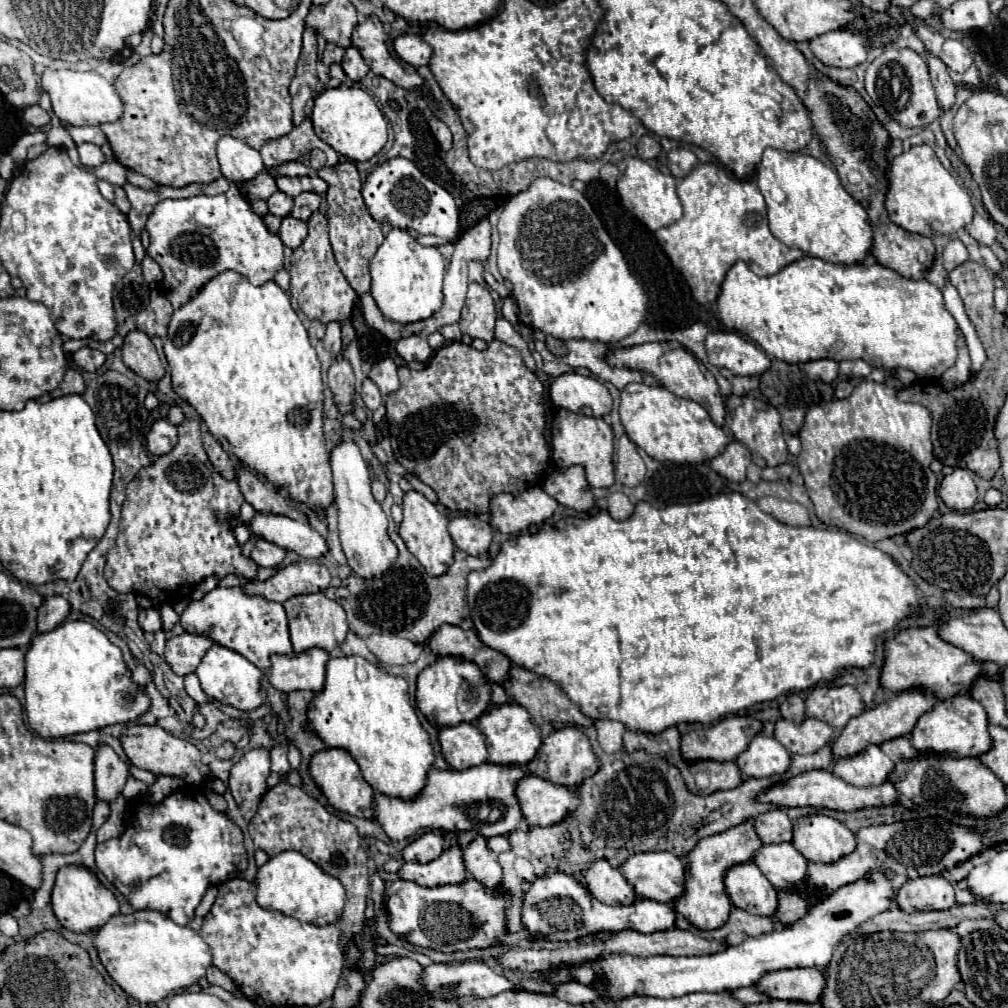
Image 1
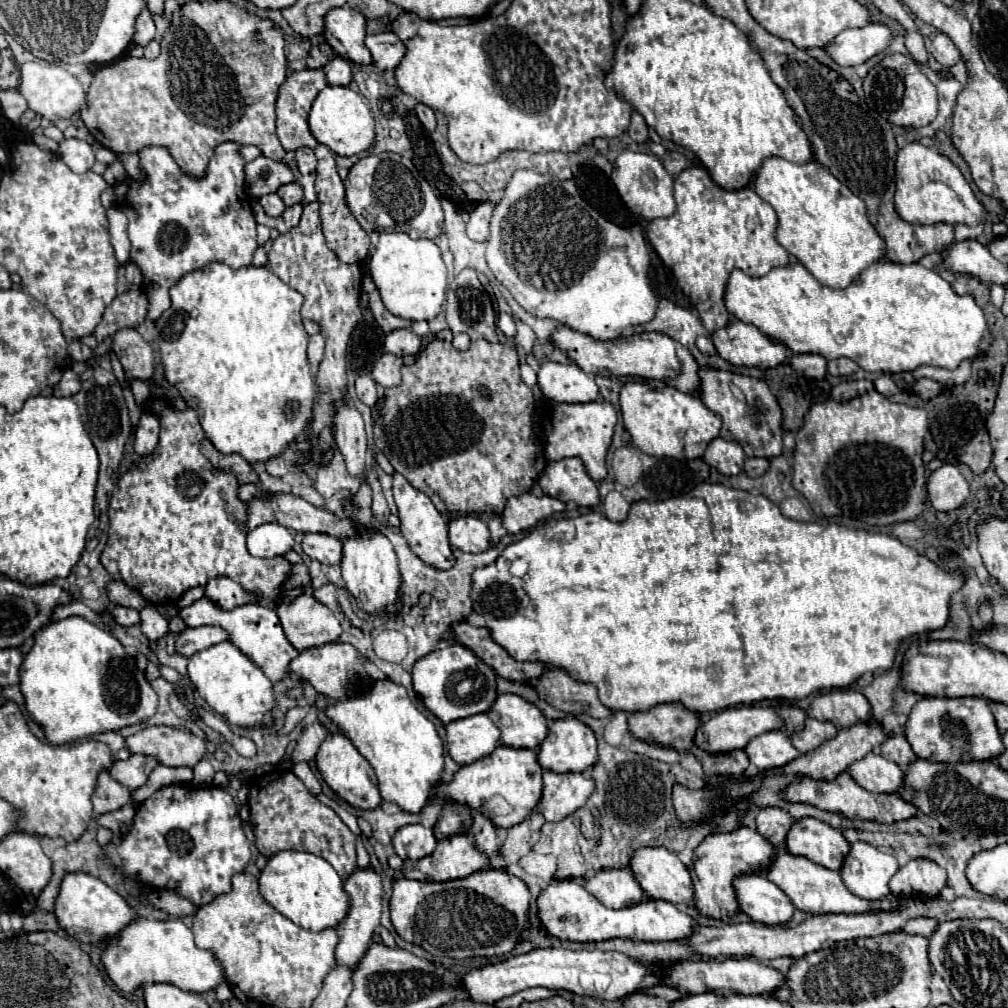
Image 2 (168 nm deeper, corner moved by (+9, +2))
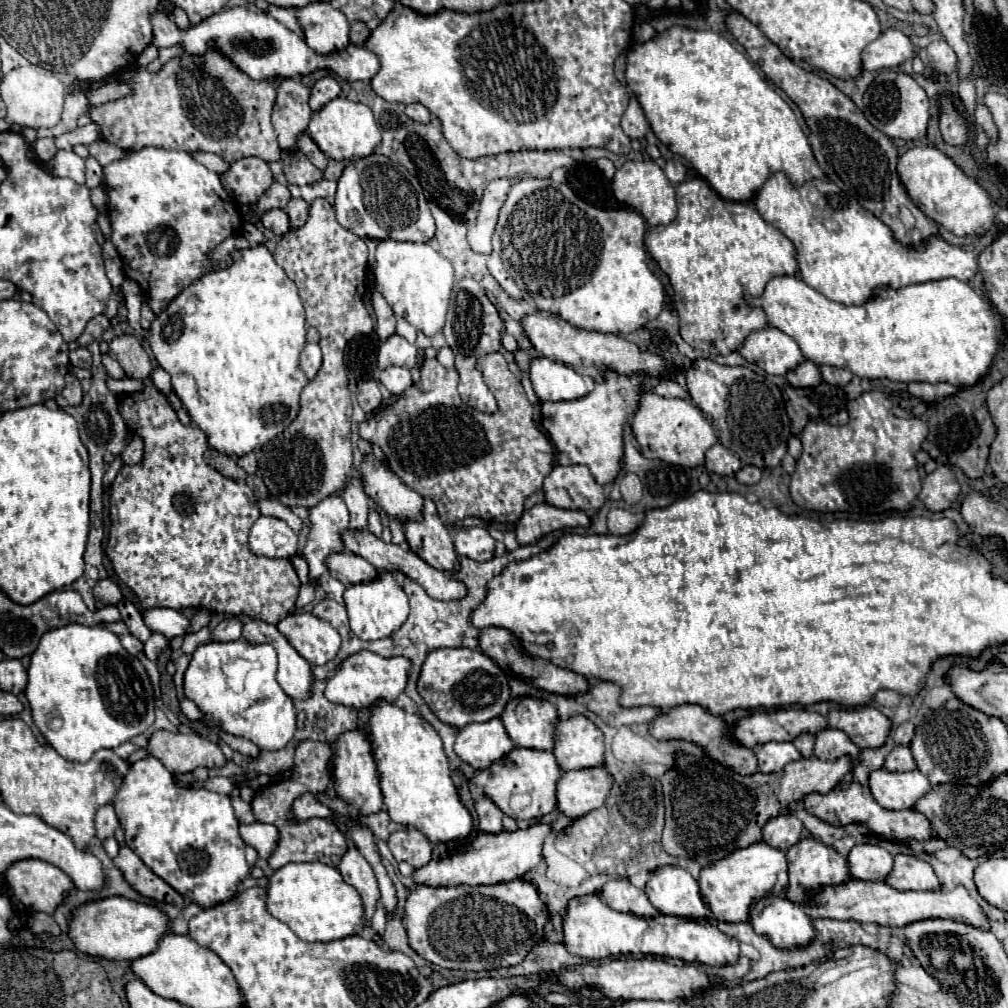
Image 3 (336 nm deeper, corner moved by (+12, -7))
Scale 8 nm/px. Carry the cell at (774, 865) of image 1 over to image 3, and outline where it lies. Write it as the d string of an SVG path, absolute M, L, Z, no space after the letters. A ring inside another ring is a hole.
M851 879L849 883L821 889L807 903L803 903L803 909L811 917L875 921L881 925L889 925L893 929L905 927L919 919L931 919L931 917L961 921L971 927L979 927L981 931L991 929L989 917L985 915L981 905L969 895L969 891L963 885L957 885L949 893L943 893L941 889L937 889L937 891L897 891L897 889L889 887L887 883L863 883L863 881Z

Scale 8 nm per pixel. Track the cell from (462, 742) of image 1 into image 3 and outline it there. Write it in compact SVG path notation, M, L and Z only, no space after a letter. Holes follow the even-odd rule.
M489 719L485 723L469 723L459 729L455 753L475 769L485 769L513 749L503 721Z

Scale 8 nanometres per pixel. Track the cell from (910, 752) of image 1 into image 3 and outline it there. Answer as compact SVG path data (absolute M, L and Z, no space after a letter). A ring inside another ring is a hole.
M895 747L885 759L885 769L887 771L913 771L915 761L911 755L911 749L909 747Z

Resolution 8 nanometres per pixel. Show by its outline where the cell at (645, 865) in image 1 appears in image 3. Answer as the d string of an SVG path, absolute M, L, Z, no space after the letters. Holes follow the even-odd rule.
M659 867L649 879L645 893L653 907L663 915L675 915L695 921L711 917L711 909L701 897L699 883L683 867Z

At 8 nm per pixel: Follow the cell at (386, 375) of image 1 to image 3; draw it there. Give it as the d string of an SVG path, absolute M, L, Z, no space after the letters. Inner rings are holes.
M387 367L385 371L379 373L379 381L393 393L401 395L407 387L413 385L411 381L411 371L407 367Z

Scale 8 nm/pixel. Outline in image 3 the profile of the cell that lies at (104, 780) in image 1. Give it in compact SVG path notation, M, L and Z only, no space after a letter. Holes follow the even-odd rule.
M103 805L99 807L97 815L95 815L95 829L97 829L97 837L101 841L105 841L107 837L113 837L115 835L115 829L119 827L119 821L117 821L117 815L115 815L115 809L113 805Z

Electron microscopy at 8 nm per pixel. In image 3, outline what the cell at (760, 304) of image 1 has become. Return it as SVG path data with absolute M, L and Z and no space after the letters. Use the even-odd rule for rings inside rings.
M785 275L771 279L761 297L747 301L751 305L763 307L769 325L793 337L807 359L815 361L817 365L849 369L861 379L891 379L901 383L943 381L957 387L971 387L989 373L993 357L999 349L999 334L1002 329L995 307L985 297L981 297L967 281L959 281L953 277L915 283L899 289L883 289L873 301L861 307L845 307L829 301L825 295L809 287L799 275Z

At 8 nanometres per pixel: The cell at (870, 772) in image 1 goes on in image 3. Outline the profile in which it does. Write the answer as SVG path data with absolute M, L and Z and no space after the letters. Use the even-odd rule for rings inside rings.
M887 769L873 771L869 787L875 801L885 809L913 809L915 803L933 789L929 779L917 769L909 773L891 773Z

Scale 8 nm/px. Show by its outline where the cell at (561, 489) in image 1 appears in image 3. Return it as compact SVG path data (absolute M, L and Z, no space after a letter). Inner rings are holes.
M555 465L543 481L545 501L561 509L581 509L593 513L603 507L607 495L585 465Z

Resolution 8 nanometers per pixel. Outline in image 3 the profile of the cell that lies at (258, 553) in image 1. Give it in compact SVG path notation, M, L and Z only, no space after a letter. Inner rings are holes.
M261 515L251 527L249 547L253 553L263 557L291 559L297 553L297 535L285 521Z

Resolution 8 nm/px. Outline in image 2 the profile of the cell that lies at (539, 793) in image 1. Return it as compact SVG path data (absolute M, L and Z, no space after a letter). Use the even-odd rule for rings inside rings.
M544 770L542 774L542 798L538 800L536 810L548 820L558 822L586 804L586 798L592 794L594 782L586 774L568 772L556 774Z

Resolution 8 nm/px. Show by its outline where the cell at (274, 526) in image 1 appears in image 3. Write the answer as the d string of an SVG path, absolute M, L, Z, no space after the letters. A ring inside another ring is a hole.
M331 553L327 559L327 567L331 575L343 585L365 583L367 579L375 579L375 575L379 575L379 571L371 563L355 553Z

